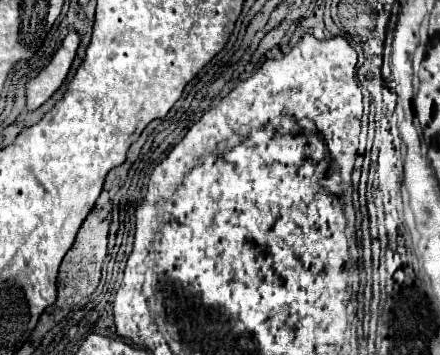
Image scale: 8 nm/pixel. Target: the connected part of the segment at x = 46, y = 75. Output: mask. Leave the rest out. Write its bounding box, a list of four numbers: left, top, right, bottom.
[26,31,80,111]

